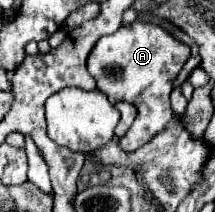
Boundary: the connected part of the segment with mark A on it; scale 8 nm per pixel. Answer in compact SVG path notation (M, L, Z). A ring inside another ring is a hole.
M141 19L133 21L131 25L121 25L113 35L101 37L91 49L87 59L87 71L97 81L97 89L103 91L109 101L127 101L137 107L135 123L119 141L121 149L135 151L141 145L149 143L153 135L165 131L167 123L173 119L173 109L169 101L173 81L177 79L189 57L189 45L177 41L163 27Z

